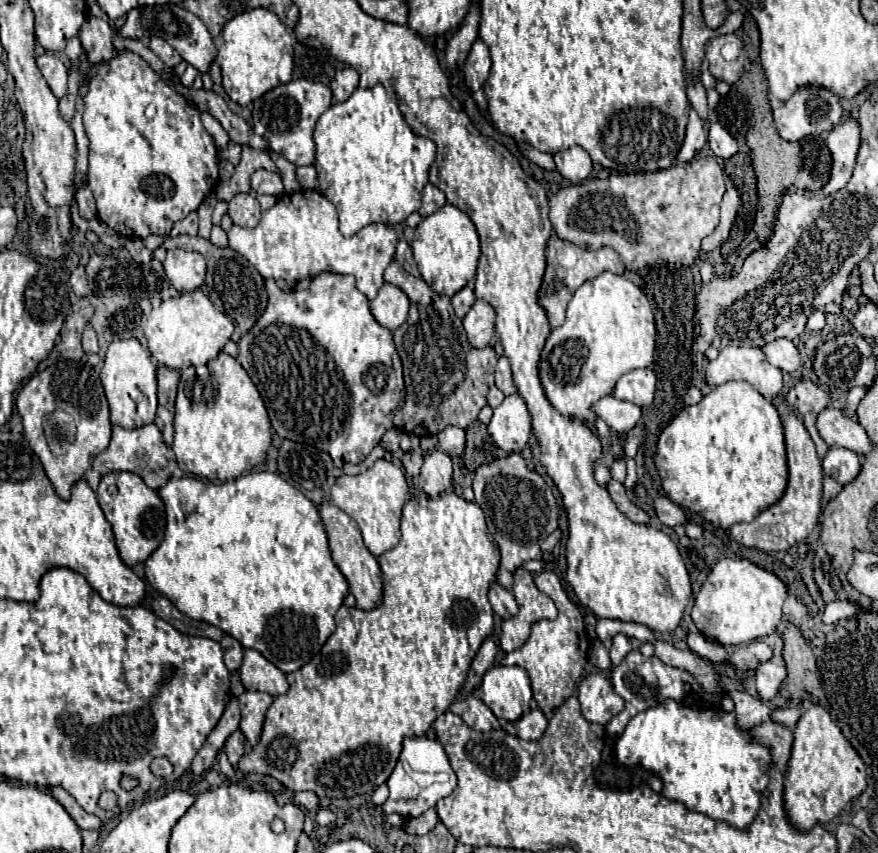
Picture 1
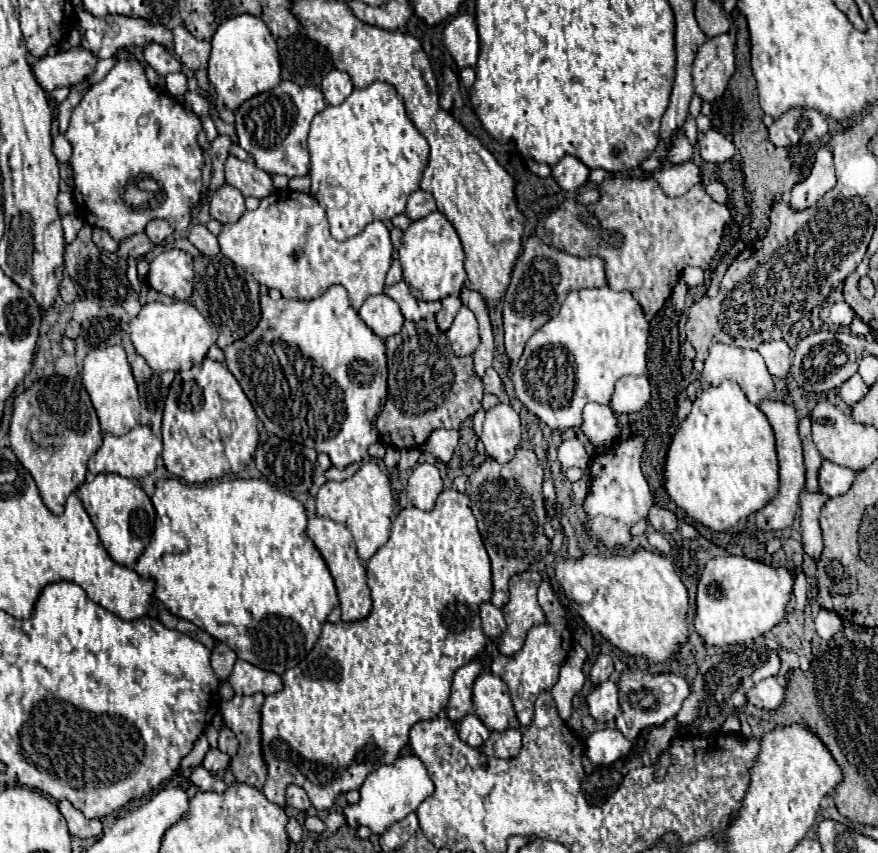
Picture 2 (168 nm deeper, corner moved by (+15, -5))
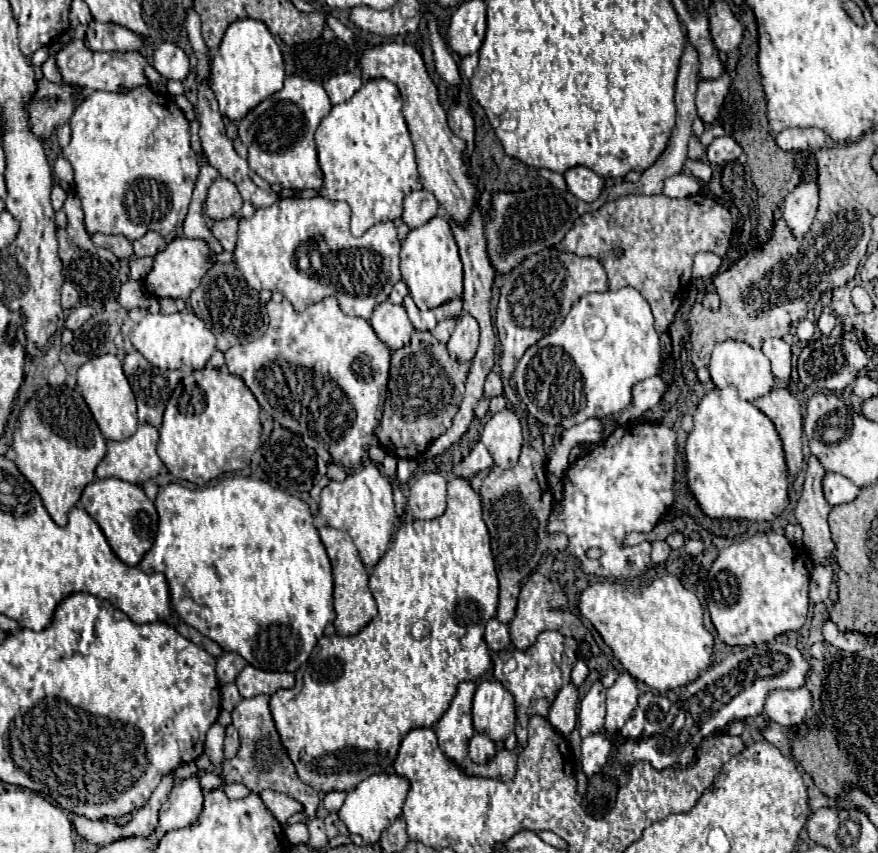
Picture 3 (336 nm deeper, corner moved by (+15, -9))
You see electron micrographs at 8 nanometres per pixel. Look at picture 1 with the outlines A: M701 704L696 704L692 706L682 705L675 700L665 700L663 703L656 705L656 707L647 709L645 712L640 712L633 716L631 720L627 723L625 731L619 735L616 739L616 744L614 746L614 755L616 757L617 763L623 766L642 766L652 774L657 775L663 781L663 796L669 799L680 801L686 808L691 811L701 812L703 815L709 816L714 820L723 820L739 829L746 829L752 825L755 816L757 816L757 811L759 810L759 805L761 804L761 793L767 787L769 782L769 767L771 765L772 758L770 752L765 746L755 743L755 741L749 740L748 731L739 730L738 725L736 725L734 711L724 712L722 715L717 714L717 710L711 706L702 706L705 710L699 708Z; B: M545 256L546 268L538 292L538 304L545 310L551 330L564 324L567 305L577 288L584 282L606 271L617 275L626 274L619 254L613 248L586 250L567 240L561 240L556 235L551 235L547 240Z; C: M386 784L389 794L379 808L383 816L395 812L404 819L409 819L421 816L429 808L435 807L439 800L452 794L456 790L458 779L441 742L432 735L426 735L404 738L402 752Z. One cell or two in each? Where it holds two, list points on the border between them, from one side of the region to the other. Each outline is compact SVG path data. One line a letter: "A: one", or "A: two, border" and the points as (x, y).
A: one
B: one
C: one

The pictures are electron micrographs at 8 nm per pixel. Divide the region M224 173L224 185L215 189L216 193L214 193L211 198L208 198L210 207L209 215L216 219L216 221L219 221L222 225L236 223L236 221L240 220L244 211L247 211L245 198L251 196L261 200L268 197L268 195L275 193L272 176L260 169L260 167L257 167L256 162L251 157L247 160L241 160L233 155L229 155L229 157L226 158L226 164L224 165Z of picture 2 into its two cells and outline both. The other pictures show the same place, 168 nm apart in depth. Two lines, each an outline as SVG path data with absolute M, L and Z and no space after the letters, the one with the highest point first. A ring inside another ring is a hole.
M233 155L226 158L224 165L225 183L238 189L242 195L265 199L275 193L272 176L256 166L253 158L237 159Z
M225 182L222 187L215 190L216 193L208 198L209 215L222 225L236 223L236 221L240 220L244 211L247 211L245 197L238 189Z

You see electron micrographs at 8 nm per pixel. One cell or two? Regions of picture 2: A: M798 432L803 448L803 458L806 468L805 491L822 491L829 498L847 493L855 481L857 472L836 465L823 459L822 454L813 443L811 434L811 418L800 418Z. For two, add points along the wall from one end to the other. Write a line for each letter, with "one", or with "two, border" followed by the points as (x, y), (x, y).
A: two, border (823, 459), (817, 471), (819, 489)

